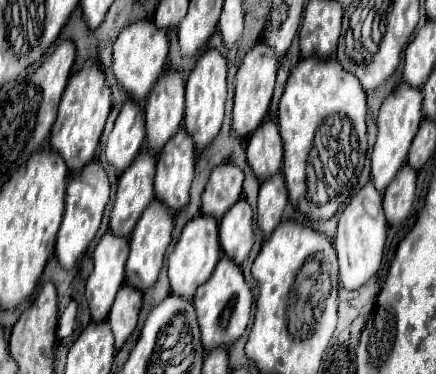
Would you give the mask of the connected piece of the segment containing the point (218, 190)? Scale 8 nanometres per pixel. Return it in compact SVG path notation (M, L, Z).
M231 162L217 166L211 172L209 182L205 186L201 214L221 220L225 212L239 200L241 184L243 184L243 172L239 166Z

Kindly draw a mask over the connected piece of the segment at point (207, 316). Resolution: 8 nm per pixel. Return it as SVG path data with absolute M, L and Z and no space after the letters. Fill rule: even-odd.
M221 256L221 260L215 266L213 276L203 286L199 286L193 304L195 304L197 320L199 320L199 328L201 328L201 342L203 342L205 350L213 350L213 348L219 348L219 346L229 346L231 342L235 342L243 336L243 332L249 324L249 318L251 318L253 294L251 294L249 284L243 278L241 268L235 262L231 262L227 256ZM227 306L233 310L233 314L231 314L229 326L223 328L221 326L221 312Z

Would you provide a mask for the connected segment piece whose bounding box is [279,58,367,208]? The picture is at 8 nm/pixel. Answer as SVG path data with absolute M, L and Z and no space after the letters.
M303 58L297 68L291 72L285 92L279 102L279 130L283 138L283 174L287 178L287 190L289 200L295 208L301 208L301 202L307 202L307 184L305 184L305 168L307 168L307 156L313 146L313 136L319 128L319 124L325 122L325 118L333 114L345 114L357 136L367 136L367 100L365 92L361 88L361 82L355 74L343 70L343 66L337 60L321 60L321 58Z

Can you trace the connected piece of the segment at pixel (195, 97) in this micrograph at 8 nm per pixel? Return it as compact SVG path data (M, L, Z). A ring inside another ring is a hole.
M215 48L207 50L199 58L197 66L189 74L185 90L187 90L187 94L185 94L185 100L187 100L185 102L185 130L195 140L197 148L207 148L221 130L225 98L227 98L227 62Z

